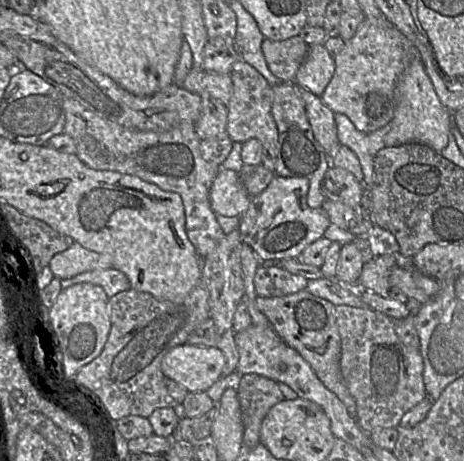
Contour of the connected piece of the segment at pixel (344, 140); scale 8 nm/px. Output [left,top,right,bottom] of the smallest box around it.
[334,113,389,188]

